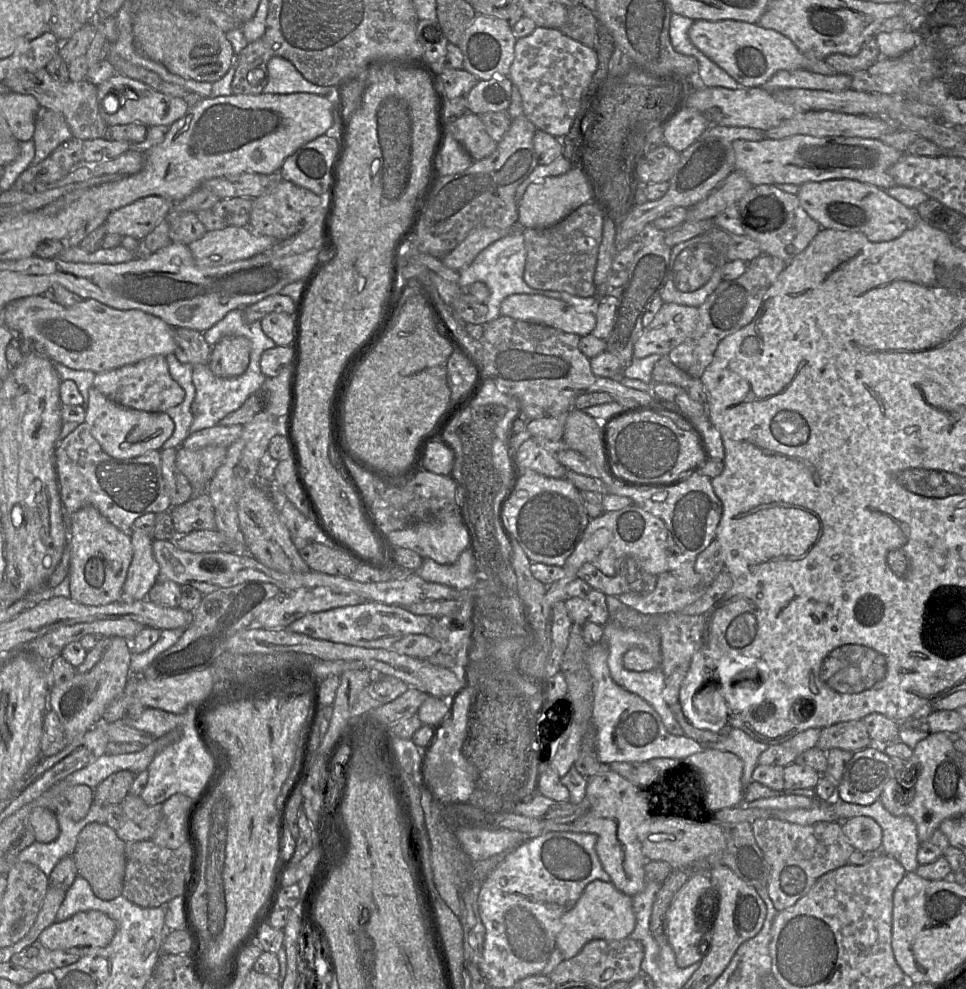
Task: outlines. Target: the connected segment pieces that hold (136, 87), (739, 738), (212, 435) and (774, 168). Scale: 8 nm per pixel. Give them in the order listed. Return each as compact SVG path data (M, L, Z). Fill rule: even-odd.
M118 73L97 86L97 101L101 117L107 126L142 123L147 127L157 125L170 127L185 116L189 109L187 101L183 98L166 95L139 80ZM125 89L127 89L126 94L123 92ZM109 93L115 93L122 98L122 106L114 113L106 112L104 109L104 98Z
M733 728L725 739L702 745L705 748L733 753L743 761L742 784L744 793L753 781L752 774L758 765L760 755L770 746L756 741L746 732L737 728Z
M217 424L189 434L181 446L187 449L200 449L207 446L228 448L240 437L242 430L243 425L222 426Z
M797 134L783 139L765 138L759 141L737 139L732 142L735 169L744 173L753 186L760 184L794 184L831 179L853 179L889 189L896 184L890 168L903 152L881 139Z

